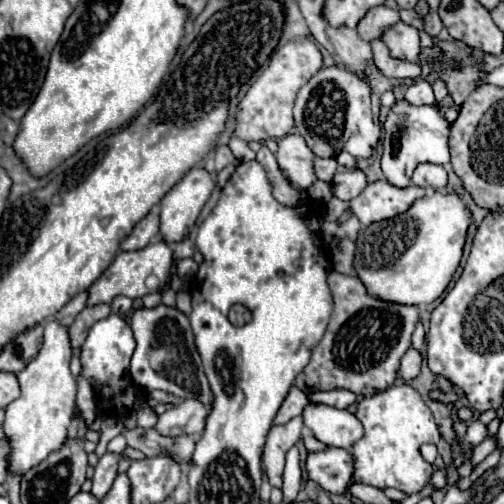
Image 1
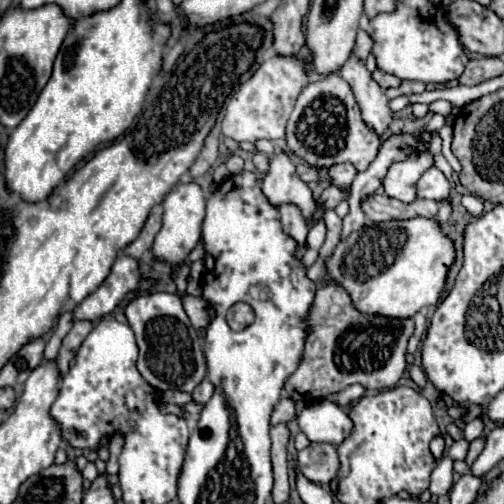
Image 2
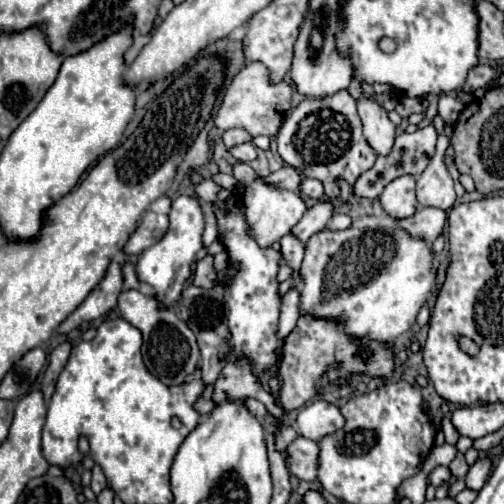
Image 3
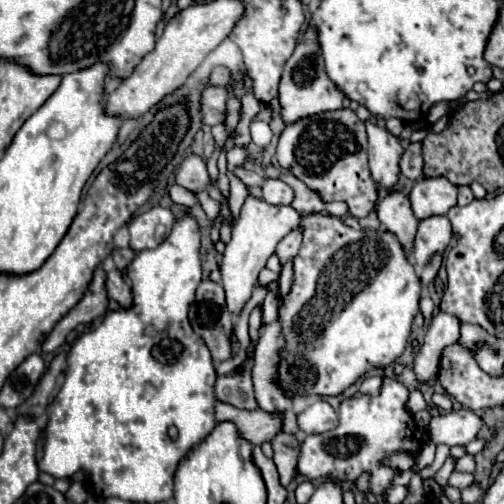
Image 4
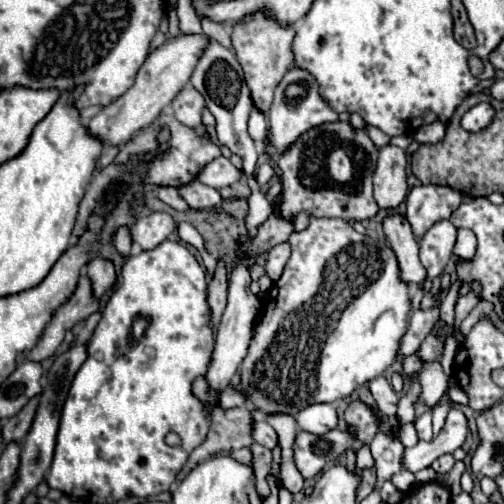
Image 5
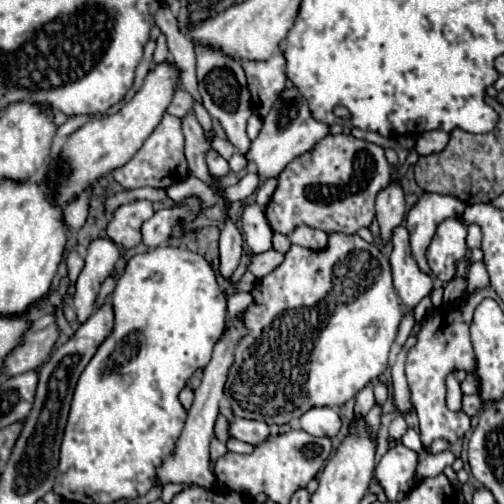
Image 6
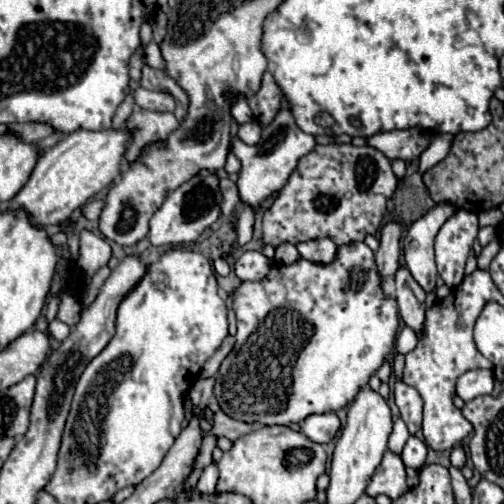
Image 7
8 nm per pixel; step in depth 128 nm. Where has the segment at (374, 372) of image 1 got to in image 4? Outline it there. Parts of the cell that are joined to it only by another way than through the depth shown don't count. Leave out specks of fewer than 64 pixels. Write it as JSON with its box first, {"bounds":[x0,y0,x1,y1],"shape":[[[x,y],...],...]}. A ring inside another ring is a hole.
{"bounds":[214,400,282,446],"shape":[[[220,400],[214,402],[214,410],[216,410],[216,422],[236,424],[238,434],[254,446],[272,440],[272,436],[280,432],[280,424],[282,424],[280,414],[270,416],[262,410],[238,410]]]}

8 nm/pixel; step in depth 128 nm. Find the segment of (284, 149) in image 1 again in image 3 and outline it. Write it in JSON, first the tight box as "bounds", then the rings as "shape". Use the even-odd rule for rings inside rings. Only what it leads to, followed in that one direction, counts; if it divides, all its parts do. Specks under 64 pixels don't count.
{"bounds":[212,172,306,248],"shape":[[[221,172],[217,173],[212,179],[224,189],[240,195],[242,206],[244,206],[244,218],[246,218],[246,224],[248,224],[248,234],[250,234],[252,240],[256,240],[256,244],[260,248],[270,248],[274,242],[278,242],[282,236],[286,236],[306,212],[306,206],[296,192],[278,190],[278,188],[268,186],[264,182],[252,182],[252,184],[243,186],[232,174]]]}

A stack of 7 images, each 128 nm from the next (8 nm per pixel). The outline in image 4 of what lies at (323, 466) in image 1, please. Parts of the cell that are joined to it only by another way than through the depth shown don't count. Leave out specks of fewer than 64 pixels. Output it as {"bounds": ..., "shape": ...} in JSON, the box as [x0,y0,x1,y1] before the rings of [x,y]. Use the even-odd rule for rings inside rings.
{"bounds":[272,432,300,488],"shape":[[[278,432],[272,440],[272,450],[274,450],[274,464],[278,468],[280,474],[280,484],[286,488],[290,484],[290,480],[296,476],[294,468],[296,468],[296,460],[298,460],[298,444],[300,440],[296,436]]]}

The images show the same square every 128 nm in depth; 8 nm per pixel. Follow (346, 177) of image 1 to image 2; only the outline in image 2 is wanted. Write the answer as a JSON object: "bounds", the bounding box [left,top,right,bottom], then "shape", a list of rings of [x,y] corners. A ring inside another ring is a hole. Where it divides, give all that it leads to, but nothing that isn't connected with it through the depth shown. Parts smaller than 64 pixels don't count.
{"bounds":[308,186,348,228],"shape":[[[328,186],[324,192],[322,192],[322,196],[318,198],[318,206],[316,206],[316,212],[312,214],[312,218],[308,220],[308,226],[312,228],[314,224],[318,224],[320,220],[322,220],[322,214],[326,212],[326,210],[334,210],[336,206],[338,206],[338,202],[340,200],[344,200],[348,196],[348,192],[340,192],[336,186]]]}

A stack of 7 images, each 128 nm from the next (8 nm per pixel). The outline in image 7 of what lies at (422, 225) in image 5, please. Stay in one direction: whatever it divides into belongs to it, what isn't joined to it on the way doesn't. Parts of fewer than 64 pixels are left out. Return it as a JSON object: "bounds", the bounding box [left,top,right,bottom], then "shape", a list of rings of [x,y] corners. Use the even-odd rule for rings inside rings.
{"bounds":[404,204,456,292],"shape":[[[436,204],[416,220],[404,240],[404,264],[424,292],[434,292],[438,272],[434,262],[434,238],[442,224],[456,212],[452,204]]]}

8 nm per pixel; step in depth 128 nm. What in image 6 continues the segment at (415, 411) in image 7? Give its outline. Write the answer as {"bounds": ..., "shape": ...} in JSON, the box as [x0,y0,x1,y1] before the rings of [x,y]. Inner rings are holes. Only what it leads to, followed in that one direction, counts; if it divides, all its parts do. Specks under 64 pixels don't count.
{"bounds":[392,324,420,414],"shape":[[[420,324],[414,326],[412,334],[408,336],[402,352],[398,354],[396,362],[392,364],[392,396],[394,396],[394,404],[402,414],[410,414],[414,410],[414,404],[410,400],[410,388],[404,376],[404,362],[406,362],[406,352],[408,348],[412,348],[412,344],[416,344],[416,332],[420,330]]]}

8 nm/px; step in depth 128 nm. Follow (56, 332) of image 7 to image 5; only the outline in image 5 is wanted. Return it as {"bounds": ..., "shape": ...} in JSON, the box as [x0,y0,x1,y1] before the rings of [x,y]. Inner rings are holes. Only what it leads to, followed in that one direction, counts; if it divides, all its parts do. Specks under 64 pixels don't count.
{"bounds":[86,258,116,300],"shape":[[[90,258],[90,262],[86,264],[88,268],[88,278],[92,282],[92,296],[96,300],[102,298],[102,294],[114,284],[116,280],[116,272],[114,272],[114,264],[106,258]]]}

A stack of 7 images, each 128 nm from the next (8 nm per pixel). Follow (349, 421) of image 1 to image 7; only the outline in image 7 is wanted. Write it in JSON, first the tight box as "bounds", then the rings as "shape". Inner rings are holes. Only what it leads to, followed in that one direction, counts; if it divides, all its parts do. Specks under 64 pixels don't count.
{"bounds":[302,412,340,444],"shape":[[[334,412],[314,414],[302,422],[302,432],[312,442],[318,442],[318,444],[328,444],[336,436],[338,430],[340,430],[340,420]]]}

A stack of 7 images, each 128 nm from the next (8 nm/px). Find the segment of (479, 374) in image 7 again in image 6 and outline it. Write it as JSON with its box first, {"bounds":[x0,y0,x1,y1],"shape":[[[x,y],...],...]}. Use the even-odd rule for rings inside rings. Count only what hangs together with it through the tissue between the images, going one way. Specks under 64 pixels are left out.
{"bounds":[462,372,480,394],"shape":[[[470,372],[464,380],[462,380],[462,394],[478,394],[480,392],[480,380],[474,372]]]}

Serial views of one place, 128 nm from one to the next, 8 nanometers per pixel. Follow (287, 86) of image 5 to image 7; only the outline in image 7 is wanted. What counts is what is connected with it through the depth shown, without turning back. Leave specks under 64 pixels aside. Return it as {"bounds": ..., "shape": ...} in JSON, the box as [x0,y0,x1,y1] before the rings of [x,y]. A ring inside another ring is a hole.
{"bounds":[232,106,316,212],"shape":[[[282,106],[282,110],[278,112],[276,120],[262,130],[262,138],[256,146],[248,146],[242,140],[234,138],[232,140],[232,152],[238,156],[238,160],[242,162],[242,170],[238,174],[238,194],[240,194],[240,202],[244,206],[250,206],[254,212],[258,212],[262,208],[262,204],[276,192],[280,190],[290,174],[296,170],[296,164],[302,156],[306,156],[312,148],[316,146],[314,136],[302,132],[296,122],[292,120],[292,114],[286,106]]]}

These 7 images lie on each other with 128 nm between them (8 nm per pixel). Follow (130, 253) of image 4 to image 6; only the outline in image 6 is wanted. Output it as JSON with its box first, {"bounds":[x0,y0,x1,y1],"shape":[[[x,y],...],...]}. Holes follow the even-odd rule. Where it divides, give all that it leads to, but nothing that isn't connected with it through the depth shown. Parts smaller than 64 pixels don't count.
{"bounds":[106,200,154,248],"shape":[[[136,200],[116,208],[112,220],[106,226],[110,240],[124,248],[134,248],[142,242],[142,224],[154,214],[150,200]]]}

